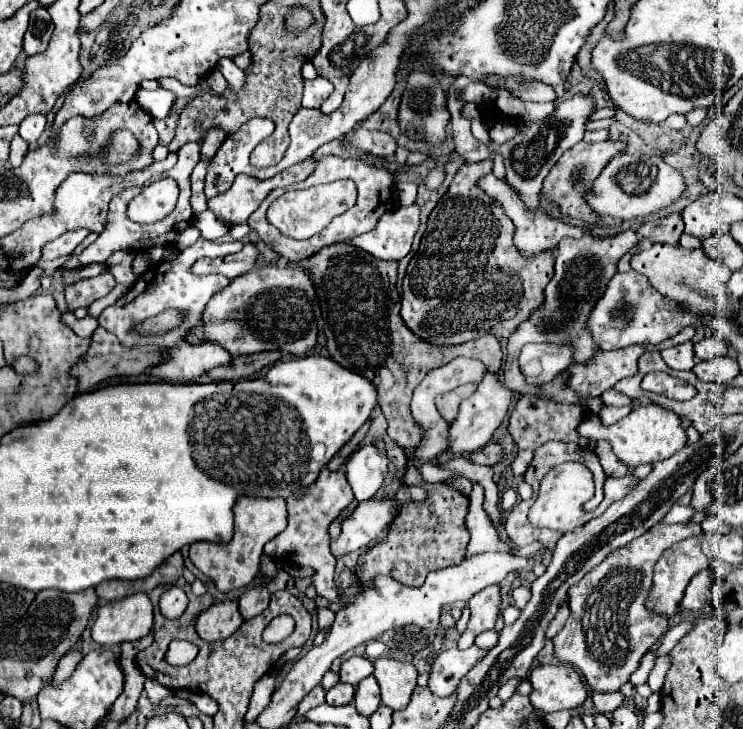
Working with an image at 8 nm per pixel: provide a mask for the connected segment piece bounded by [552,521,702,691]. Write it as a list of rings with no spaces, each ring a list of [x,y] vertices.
[[[658,521],[630,545],[612,551],[608,559],[568,589],[570,617],[564,629],[552,639],[554,655],[560,661],[578,667],[594,691],[620,689],[632,671],[636,671],[642,655],[666,633],[668,619],[648,615],[644,609],[644,597],[652,585],[654,565],[660,555],[674,543],[694,535],[702,535],[700,523],[686,521],[668,525]]]

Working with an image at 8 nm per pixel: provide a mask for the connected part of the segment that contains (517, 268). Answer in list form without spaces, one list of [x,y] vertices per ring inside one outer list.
[[[488,159],[460,167],[448,193],[430,213],[420,249],[408,263],[402,283],[402,319],[428,343],[456,345],[486,333],[510,337],[518,323],[544,301],[542,291],[554,275],[554,251],[542,251],[532,259],[520,255],[514,245],[514,223],[494,199],[476,189],[480,175],[490,171]]]

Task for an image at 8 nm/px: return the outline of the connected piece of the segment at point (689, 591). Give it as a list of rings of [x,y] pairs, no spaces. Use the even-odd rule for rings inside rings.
[[[706,567],[704,571],[696,573],[686,587],[686,593],[680,601],[680,607],[686,611],[698,611],[702,609],[710,599],[710,585],[712,585],[712,569]]]

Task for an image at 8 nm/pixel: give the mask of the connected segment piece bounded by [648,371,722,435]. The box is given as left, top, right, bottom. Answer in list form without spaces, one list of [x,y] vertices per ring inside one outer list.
[[[692,371],[688,373],[680,373],[678,379],[684,379],[688,381],[690,385],[696,387],[696,397],[692,397],[690,401],[674,401],[674,399],[668,399],[664,395],[656,395],[656,393],[648,393],[648,397],[654,401],[654,403],[660,403],[672,411],[676,411],[678,415],[684,415],[692,421],[692,425],[700,431],[700,435],[704,435],[706,431],[712,429],[712,425],[716,425],[716,403],[722,403],[722,391],[716,389],[718,385],[712,385],[712,383],[704,383],[700,381]]]

